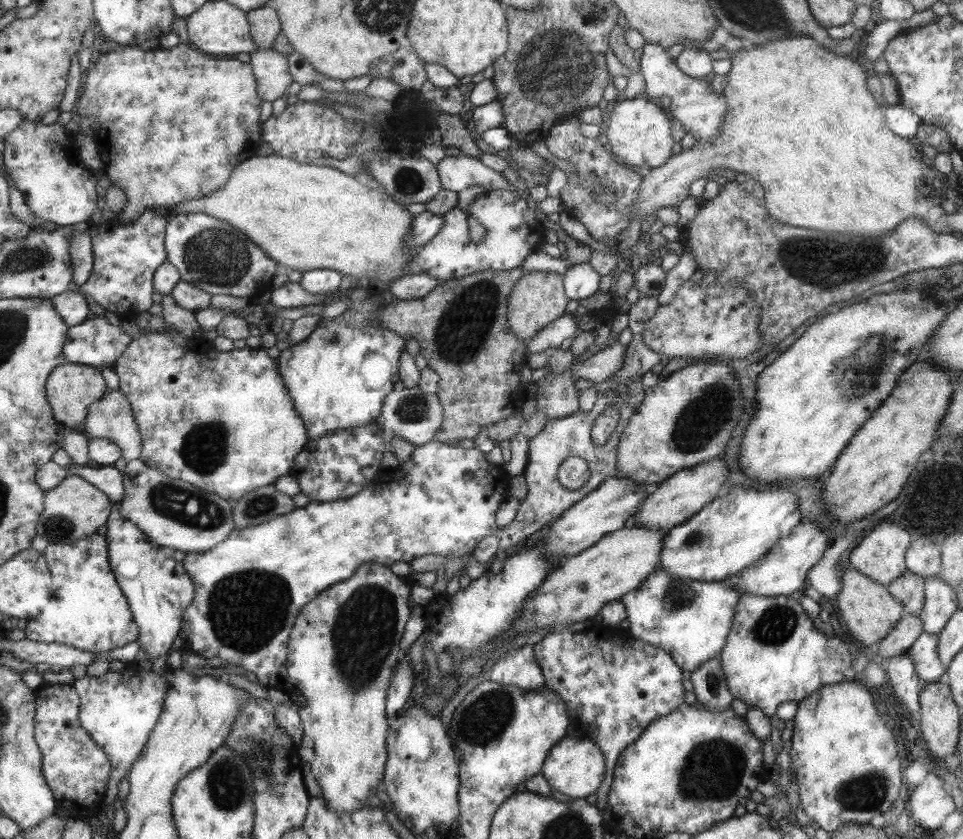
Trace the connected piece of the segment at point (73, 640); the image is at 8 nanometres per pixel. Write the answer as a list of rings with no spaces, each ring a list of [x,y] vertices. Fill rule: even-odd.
[[[95,533],[71,544],[50,543],[43,553],[52,572],[51,598],[42,614],[28,620],[25,628],[26,638],[47,644],[67,644],[99,655],[140,640],[142,630],[135,622],[130,601],[120,587],[111,566],[106,535]]]

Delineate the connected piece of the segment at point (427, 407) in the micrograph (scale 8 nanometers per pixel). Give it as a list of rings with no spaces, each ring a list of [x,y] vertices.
[[[417,386],[395,390],[386,395],[382,410],[375,422],[382,428],[382,440],[385,447],[393,437],[404,438],[413,446],[433,441],[435,433],[441,428],[443,407],[435,393],[426,393]]]

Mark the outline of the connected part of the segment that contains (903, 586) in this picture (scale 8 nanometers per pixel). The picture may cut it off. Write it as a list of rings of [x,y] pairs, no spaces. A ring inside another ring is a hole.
[[[907,569],[897,579],[893,579],[887,588],[890,595],[903,604],[904,612],[918,616],[924,603],[924,578],[922,576]]]

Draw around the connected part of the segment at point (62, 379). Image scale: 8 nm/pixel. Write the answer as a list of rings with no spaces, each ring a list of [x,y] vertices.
[[[68,362],[55,368],[47,381],[47,398],[54,409],[55,418],[64,427],[82,429],[88,415],[88,408],[100,401],[109,390],[101,369]]]

